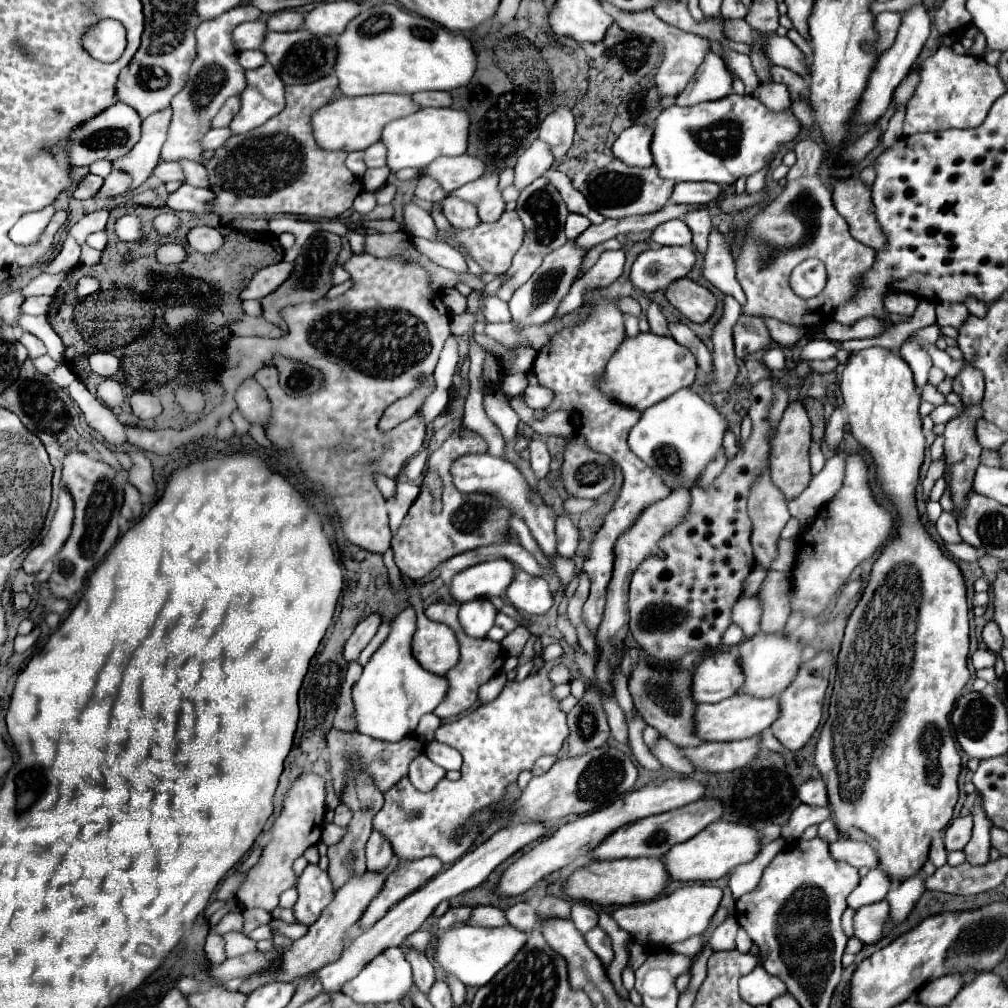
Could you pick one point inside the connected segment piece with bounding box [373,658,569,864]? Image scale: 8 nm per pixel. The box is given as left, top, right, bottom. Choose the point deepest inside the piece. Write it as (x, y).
(497, 741)

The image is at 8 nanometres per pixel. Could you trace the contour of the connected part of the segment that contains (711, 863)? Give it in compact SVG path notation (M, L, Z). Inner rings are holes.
M717 820L709 828L705 828L705 832L699 832L691 840L673 846L663 858L663 862L673 880L709 882L709 880L719 880L721 876L733 872L735 866L739 864L751 862L759 850L761 850L761 834L755 828L749 828L747 824Z

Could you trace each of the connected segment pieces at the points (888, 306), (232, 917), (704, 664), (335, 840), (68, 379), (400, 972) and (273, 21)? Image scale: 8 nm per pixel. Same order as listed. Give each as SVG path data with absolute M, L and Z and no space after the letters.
M889 292L883 300L883 306L889 314L905 314L911 316L919 304L919 298L907 292Z
M229 912L213 928L213 932L215 934L225 934L225 932L231 932L231 930L241 930L241 928L243 928L243 916L241 916L241 912Z
M717 652L705 656L699 666L695 666L691 676L691 696L697 704L719 702L741 686L743 674L737 664L737 656L731 652Z
M325 824L323 828L323 842L327 846L333 846L333 844L339 844L339 840L345 836L345 828L337 828L337 824Z
M61 365L48 374L49 380L61 388L67 388L73 381L77 379L76 374L68 367Z
M387 948L377 958L373 958L353 980L343 986L343 994L351 996L359 1004L379 1004L379 1002L397 1002L409 994L413 986L411 964L405 960L401 948Z
M285 10L285 12L277 12L267 20L267 28L275 30L275 32L291 32L303 26L305 14L297 12L297 10Z

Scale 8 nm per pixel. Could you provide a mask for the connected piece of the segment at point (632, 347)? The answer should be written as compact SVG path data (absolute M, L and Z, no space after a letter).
M653 332L625 338L619 350L613 354L601 380L601 390L613 396L617 402L631 406L639 412L665 400L681 388L689 388L697 376L697 360L689 348L677 344L673 338L657 336Z

